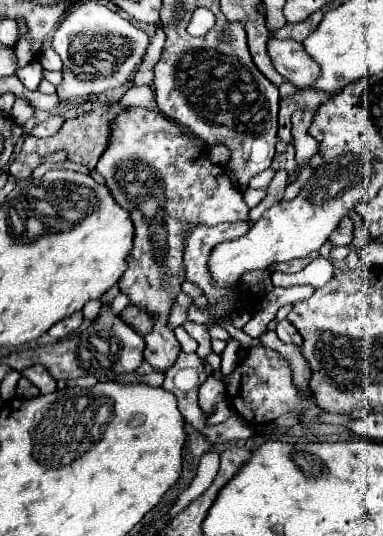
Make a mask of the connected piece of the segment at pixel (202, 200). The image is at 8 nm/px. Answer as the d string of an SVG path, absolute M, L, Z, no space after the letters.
M130 106L116 118L110 146L96 166L116 202L130 212L136 228L128 270L118 286L130 298L130 304L140 306L154 320L152 330L144 336L144 360L160 372L168 370L182 352L174 332L168 328L168 316L186 278L182 264L186 226L190 222L220 224L248 220L250 212L242 192L232 186L224 168L208 160L207 146L190 142L176 132L180 130L164 116Z

